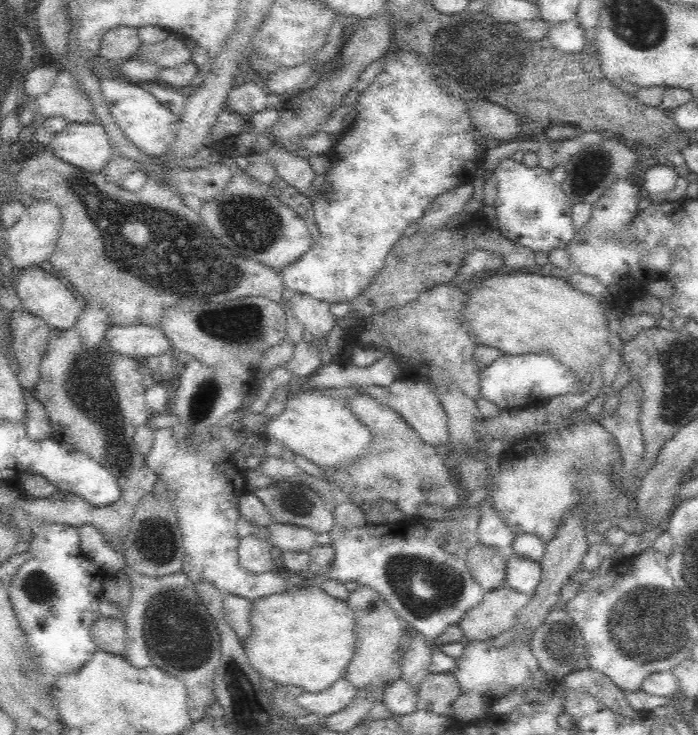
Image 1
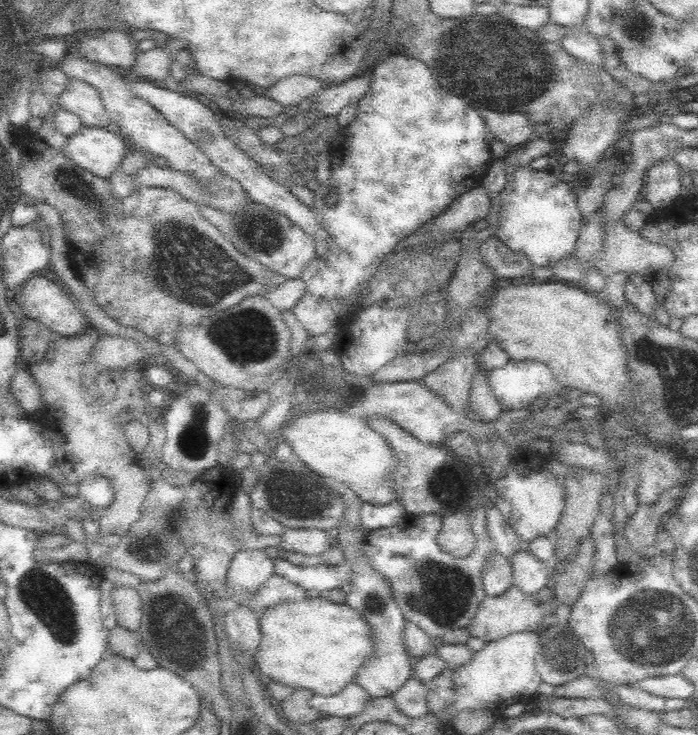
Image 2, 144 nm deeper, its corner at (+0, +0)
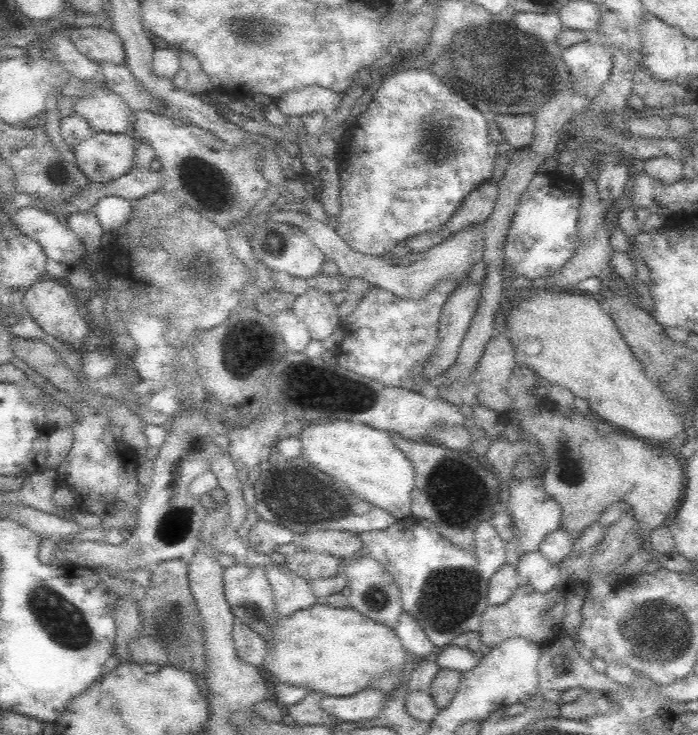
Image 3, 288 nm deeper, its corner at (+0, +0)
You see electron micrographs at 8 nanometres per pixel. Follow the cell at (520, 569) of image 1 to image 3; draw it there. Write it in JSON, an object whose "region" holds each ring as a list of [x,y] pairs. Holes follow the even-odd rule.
{"region":[[[536,550],[520,558],[518,578],[532,590],[546,594],[560,586],[560,564],[550,564],[542,552]]]}

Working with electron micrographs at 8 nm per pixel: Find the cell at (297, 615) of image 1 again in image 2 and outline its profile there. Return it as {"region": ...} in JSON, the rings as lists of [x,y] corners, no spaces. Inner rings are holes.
{"region":[[[306,596],[302,600],[288,600],[266,608],[260,616],[262,642],[254,654],[254,666],[266,680],[274,680],[296,690],[308,690],[322,696],[332,696],[340,692],[346,684],[354,682],[356,670],[376,652],[374,634],[364,620],[364,616],[352,606],[328,602],[322,596]]]}

